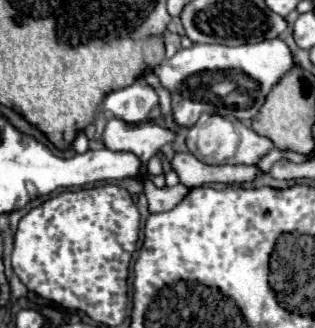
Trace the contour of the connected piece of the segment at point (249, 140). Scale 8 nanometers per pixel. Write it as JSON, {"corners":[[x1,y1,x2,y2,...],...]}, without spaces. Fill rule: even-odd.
{"corners":[[228,117,228,119,236,125,236,129,240,133,238,151,228,159,228,163,242,163,242,165,258,163,272,149,272,141,264,139,262,135,252,131,250,127,244,127,238,119,234,119,234,117]]}

